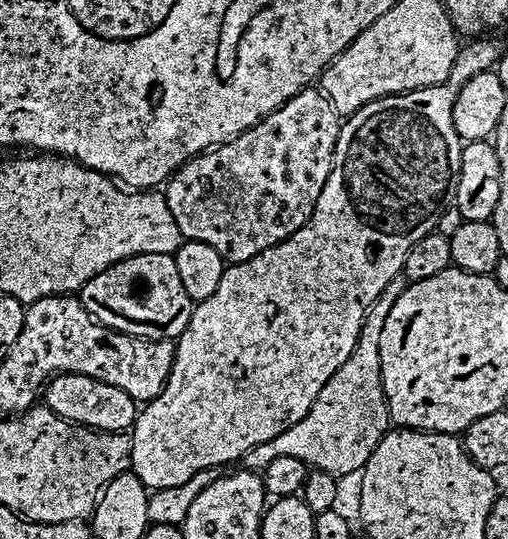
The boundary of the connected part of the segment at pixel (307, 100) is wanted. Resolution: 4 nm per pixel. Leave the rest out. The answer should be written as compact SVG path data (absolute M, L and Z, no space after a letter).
M309 86L291 96L285 104L278 106L278 110L274 110L269 116L263 116L253 128L246 129L242 135L235 136L233 140L227 140L225 144L217 144L215 148L210 148L207 152L201 152L199 156L195 156L194 159L187 160L181 168L176 169L173 176L168 177L162 188L164 200L170 206L174 220L178 222L181 237L206 242L210 246L214 246L214 250L218 250L218 254L224 257L228 264L246 262L250 258L262 254L262 250L290 238L290 234L294 234L294 230L298 230L308 221L318 202L318 194L322 194L322 186L326 186L326 178L332 169L332 155L336 153L341 123L342 117L336 113L334 106L323 91L319 87Z

